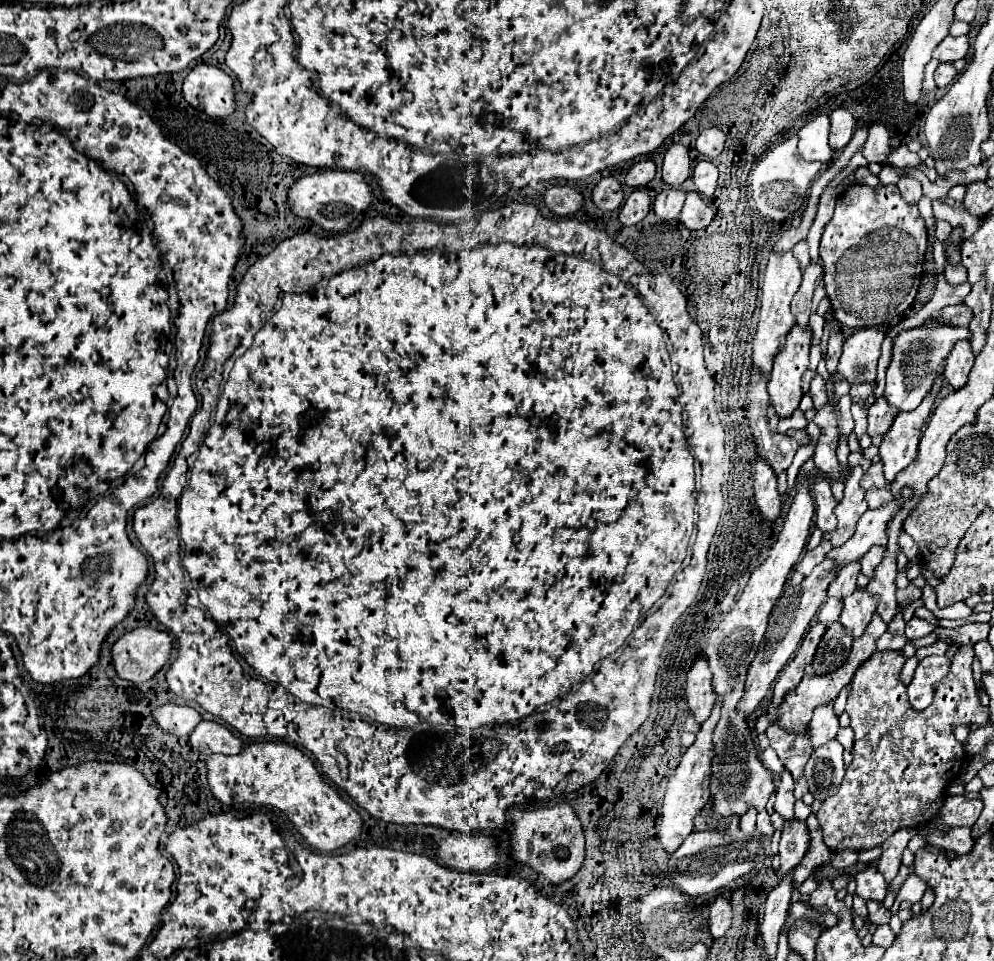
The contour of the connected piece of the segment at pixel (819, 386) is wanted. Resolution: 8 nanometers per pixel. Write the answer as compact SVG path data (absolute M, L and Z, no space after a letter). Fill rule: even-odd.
M817 375L813 381L811 381L811 397L813 397L813 403L815 403L815 409L823 407L827 403L827 391L825 391L825 381L821 379L821 375Z

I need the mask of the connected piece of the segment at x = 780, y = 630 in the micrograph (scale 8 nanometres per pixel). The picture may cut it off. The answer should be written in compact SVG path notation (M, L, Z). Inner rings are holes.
M823 561L823 567L821 563L811 571L809 577L803 579L803 583L799 587L785 587L785 591L781 593L775 609L773 609L773 617L769 617L769 627L765 631L765 637L763 641L759 643L759 649L757 649L757 655L755 659L751 661L749 665L749 671L747 671L747 679L745 679L745 693L743 693L743 699L739 701L739 711L747 715L751 715L755 711L755 707L763 701L763 697L767 695L773 679L777 677L777 673L785 667L785 663L791 659L791 655L795 653L795 649L799 647L801 639L803 639L803 633L807 631L807 627L811 625L813 617L817 615L817 609L819 605L823 603L825 595L827 595L827 587L829 583L835 579L835 573L837 573L837 567L831 563L831 561Z

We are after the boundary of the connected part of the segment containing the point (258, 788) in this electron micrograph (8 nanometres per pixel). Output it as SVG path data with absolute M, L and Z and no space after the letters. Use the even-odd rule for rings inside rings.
M259 741L245 745L239 755L209 755L207 769L209 789L217 801L223 805L251 803L281 809L315 851L335 851L361 833L359 813L321 779L313 761L289 743Z

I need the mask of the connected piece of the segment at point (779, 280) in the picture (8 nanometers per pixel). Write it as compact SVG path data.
M771 253L767 271L765 271L765 281L763 281L763 299L761 299L761 311L759 311L759 323L757 323L757 333L753 339L753 373L769 377L773 359L775 355L783 349L783 343L787 341L787 331L795 325L795 315L791 313L791 299L801 283L801 269L797 259L791 253L785 255L775 255Z

